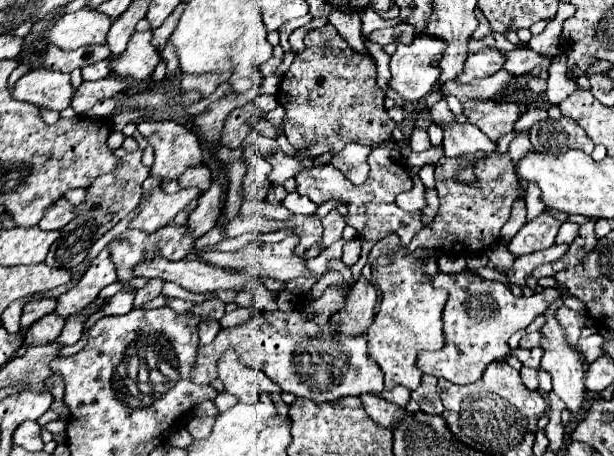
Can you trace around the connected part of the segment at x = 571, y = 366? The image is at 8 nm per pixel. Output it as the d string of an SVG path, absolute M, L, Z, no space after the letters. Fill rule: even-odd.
M561 298L557 299L547 308L547 312L545 312L547 324L541 328L541 332L543 332L541 346L545 348L545 354L541 358L541 368L545 368L547 372L551 372L551 376L553 376L553 394L557 394L565 402L565 406L567 406L567 410L571 414L577 414L583 408L583 402L585 402L585 384L583 384L583 380L585 380L585 366L583 366L581 354L577 350L573 350L565 342L565 332L561 330L559 322L553 318L555 308L562 305L563 300Z

